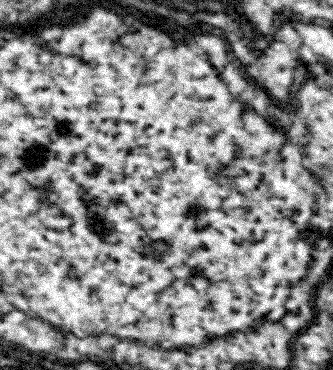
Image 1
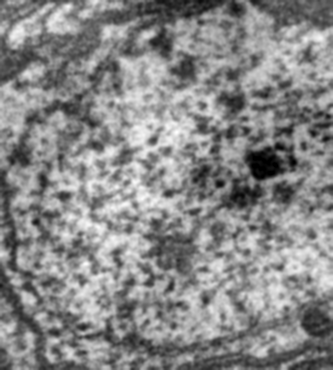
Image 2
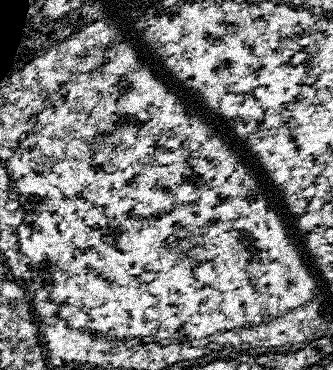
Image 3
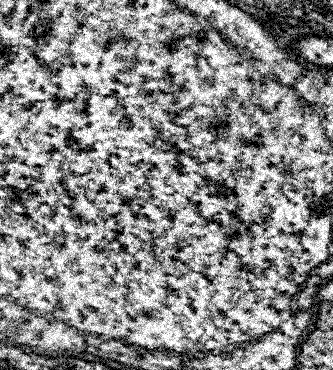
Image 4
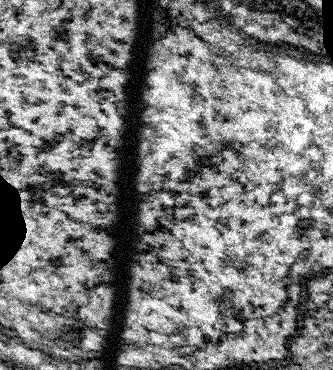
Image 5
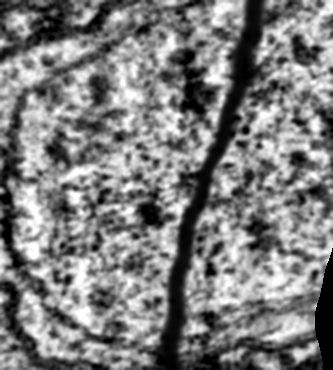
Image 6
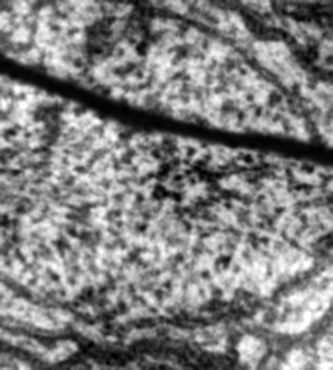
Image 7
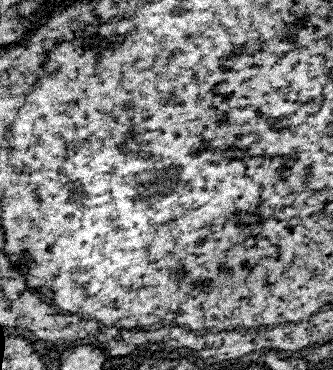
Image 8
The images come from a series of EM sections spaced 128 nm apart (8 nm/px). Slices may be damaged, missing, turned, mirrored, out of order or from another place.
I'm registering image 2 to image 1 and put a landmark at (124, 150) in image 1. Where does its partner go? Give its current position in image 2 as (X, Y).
(208, 150)

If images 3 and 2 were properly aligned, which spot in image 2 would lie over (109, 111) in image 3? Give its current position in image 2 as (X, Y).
(89, 123)

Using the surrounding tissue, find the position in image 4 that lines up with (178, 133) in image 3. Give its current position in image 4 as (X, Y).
(177, 147)

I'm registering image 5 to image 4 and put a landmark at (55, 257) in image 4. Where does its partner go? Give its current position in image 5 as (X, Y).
(84, 262)

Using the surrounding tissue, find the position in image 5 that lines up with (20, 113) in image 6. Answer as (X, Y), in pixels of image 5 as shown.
(305, 108)

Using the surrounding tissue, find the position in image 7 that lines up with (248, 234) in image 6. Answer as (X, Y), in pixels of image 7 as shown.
(72, 213)

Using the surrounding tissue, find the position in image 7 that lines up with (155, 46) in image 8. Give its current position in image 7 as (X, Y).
(173, 63)

